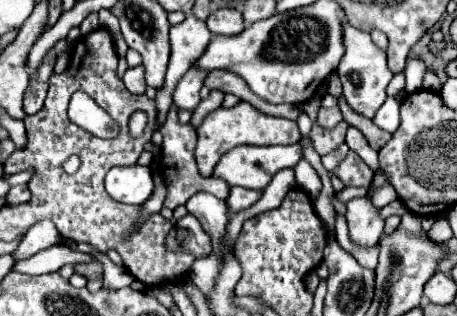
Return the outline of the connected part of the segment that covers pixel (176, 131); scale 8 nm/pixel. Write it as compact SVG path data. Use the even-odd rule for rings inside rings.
M172 102L170 110L168 110L168 118L166 122L162 124L160 128L162 136L164 136L164 142L162 142L162 154L160 154L160 170L172 170L172 172L160 172L164 182L166 182L166 200L164 200L164 206L174 210L176 206L180 204L186 204L188 198L196 192L210 192L214 196L218 196L220 200L226 200L228 198L228 192L230 192L230 186L220 180L220 178L202 178L200 172L196 170L196 160L194 160L194 148L196 148L196 130L192 124L180 124L178 120L178 108L176 104Z

